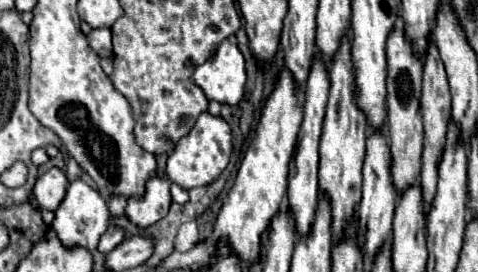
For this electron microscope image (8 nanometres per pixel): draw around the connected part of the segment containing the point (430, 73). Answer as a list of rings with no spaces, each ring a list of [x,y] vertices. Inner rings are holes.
[[[429,41],[427,55],[423,61],[423,93],[421,93],[421,113],[423,113],[423,125],[425,125],[425,141],[423,141],[423,167],[421,167],[421,187],[423,187],[423,201],[425,201],[425,213],[429,211],[429,203],[435,197],[437,187],[437,165],[443,155],[445,147],[445,133],[447,133],[447,121],[451,115],[451,95],[447,85],[447,75],[443,61],[439,57],[439,51],[435,47],[435,41]]]

